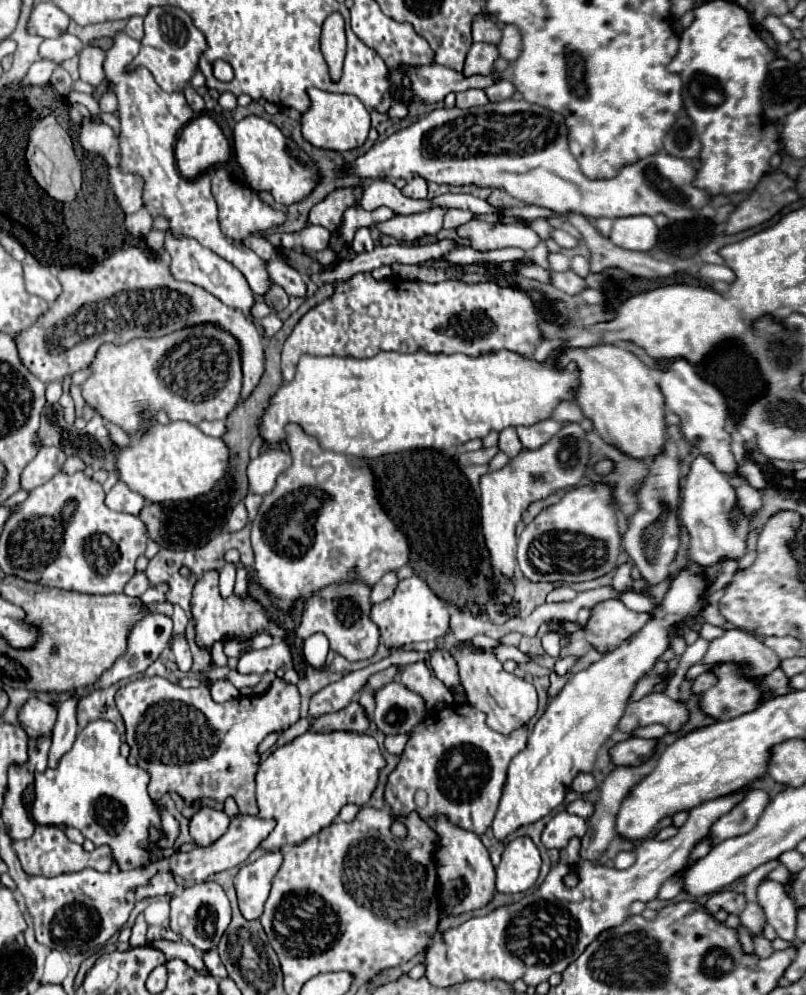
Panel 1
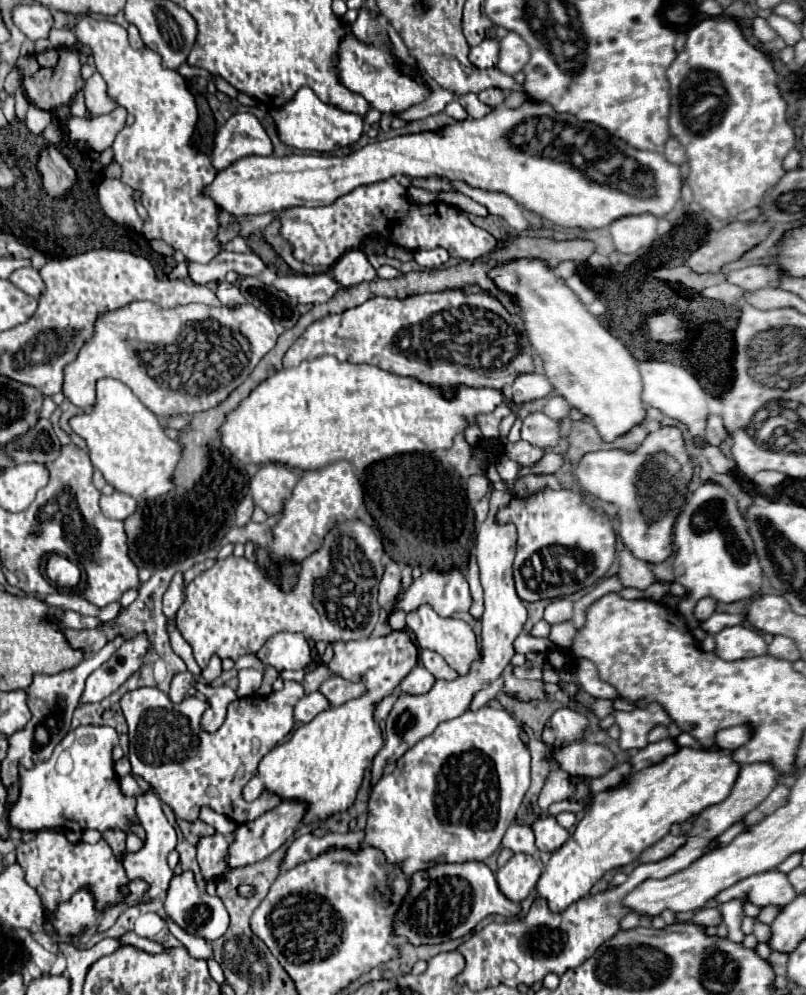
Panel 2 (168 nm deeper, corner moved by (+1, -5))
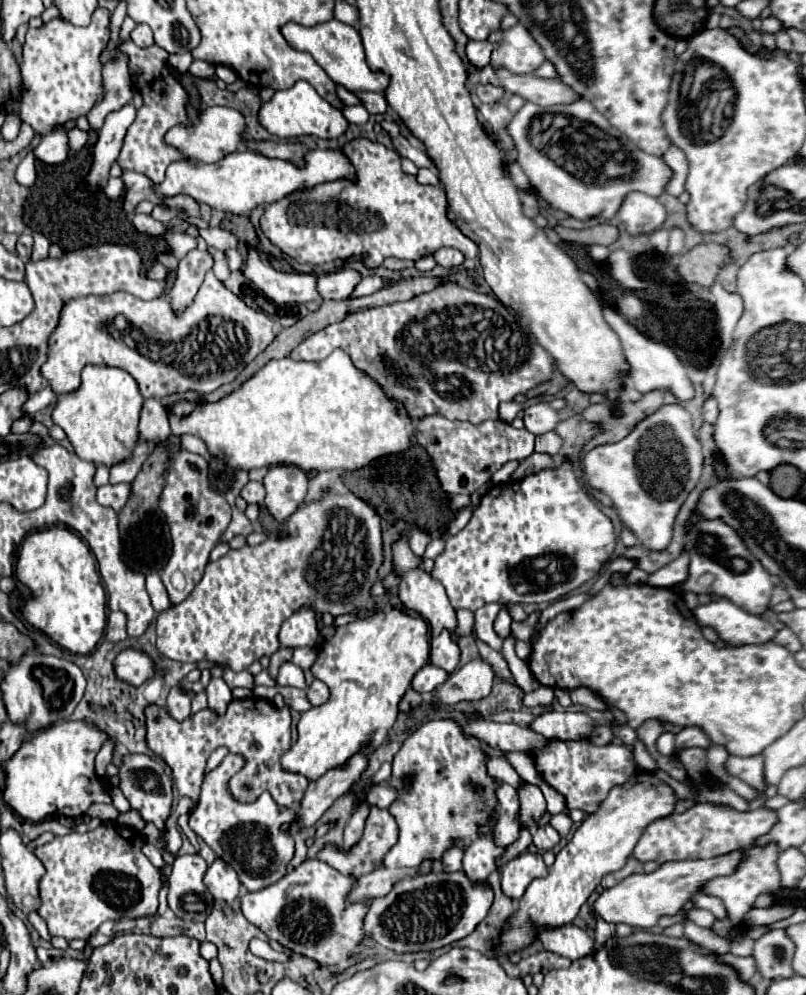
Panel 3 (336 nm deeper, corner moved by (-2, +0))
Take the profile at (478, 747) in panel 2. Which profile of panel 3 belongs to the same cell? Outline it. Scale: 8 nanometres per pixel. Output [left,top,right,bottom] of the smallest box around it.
[349,717,499,901]

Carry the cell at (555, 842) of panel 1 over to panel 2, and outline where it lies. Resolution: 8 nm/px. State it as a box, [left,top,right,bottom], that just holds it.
[530,816,570,852]

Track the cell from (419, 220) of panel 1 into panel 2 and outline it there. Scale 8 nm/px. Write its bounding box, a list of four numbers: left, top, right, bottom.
[414,248,450,268]

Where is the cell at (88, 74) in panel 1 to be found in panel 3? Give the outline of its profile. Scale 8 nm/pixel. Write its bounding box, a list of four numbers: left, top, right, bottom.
[87,53,133,131]

